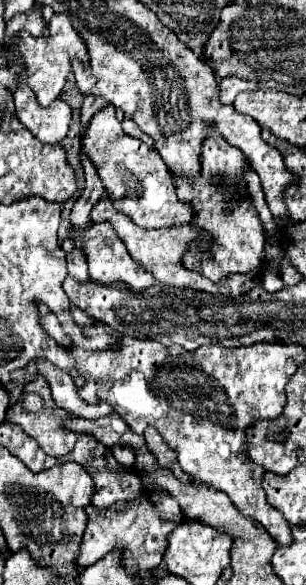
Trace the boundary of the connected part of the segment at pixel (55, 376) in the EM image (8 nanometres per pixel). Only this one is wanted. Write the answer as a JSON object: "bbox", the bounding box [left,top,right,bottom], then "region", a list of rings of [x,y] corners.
{"bbox":[19,359,113,419],"region":[[[45,359],[43,361],[31,361],[25,369],[19,371],[19,375],[29,377],[29,379],[35,377],[37,373],[47,377],[47,381],[51,385],[51,391],[53,391],[53,401],[57,405],[61,405],[61,409],[65,409],[65,411],[69,411],[77,417],[83,417],[83,419],[99,419],[99,417],[105,417],[105,415],[113,413],[111,405],[107,405],[107,403],[89,405],[87,401],[83,401],[77,395],[77,389],[75,389],[75,383],[73,383],[71,375],[67,375],[59,367],[53,367],[53,363],[47,363]]]}

